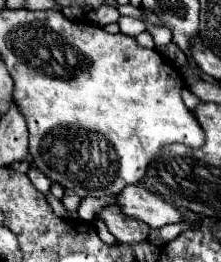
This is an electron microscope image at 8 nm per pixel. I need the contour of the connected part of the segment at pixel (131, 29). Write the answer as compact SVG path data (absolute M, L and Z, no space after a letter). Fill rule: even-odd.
M125 16L119 18L119 26L121 26L121 32L123 32L123 34L139 34L139 32L145 30L145 24L143 24L141 20L125 18Z

